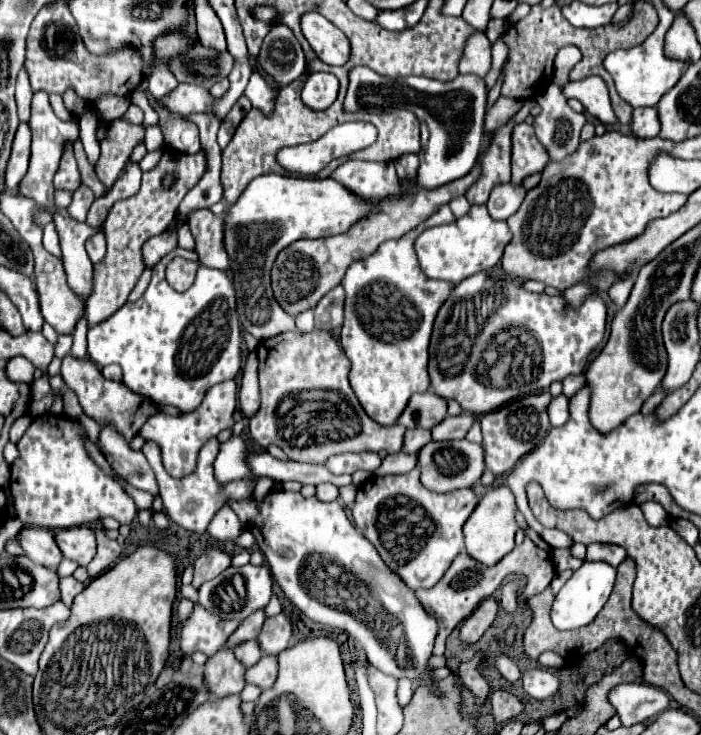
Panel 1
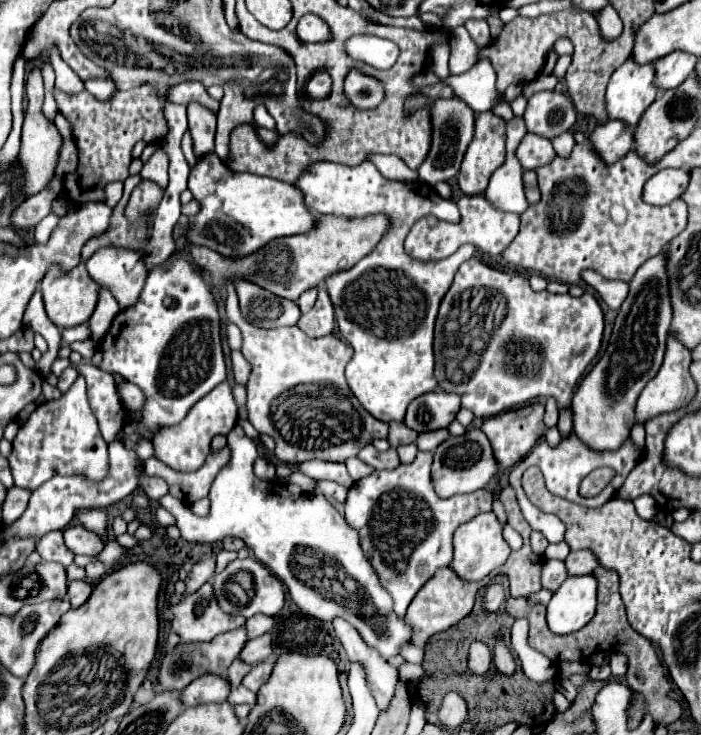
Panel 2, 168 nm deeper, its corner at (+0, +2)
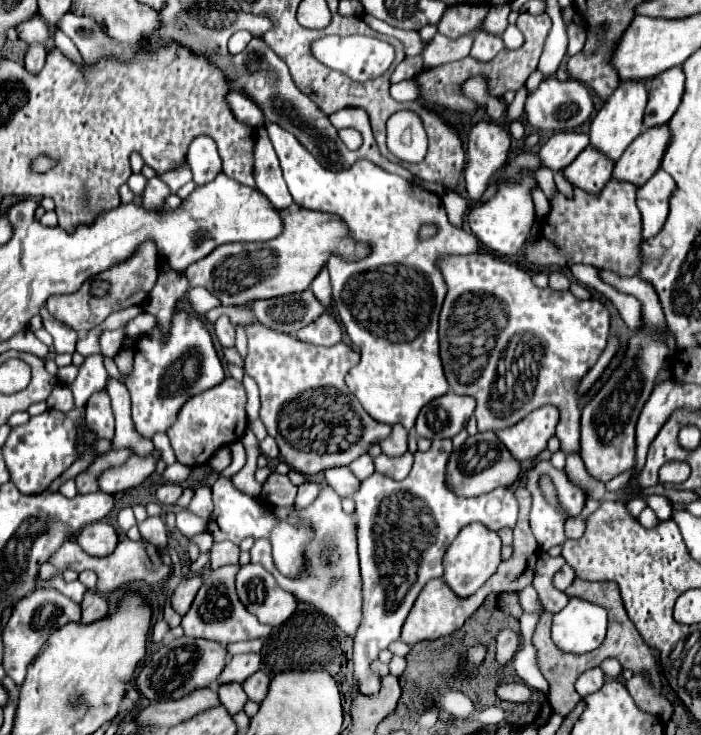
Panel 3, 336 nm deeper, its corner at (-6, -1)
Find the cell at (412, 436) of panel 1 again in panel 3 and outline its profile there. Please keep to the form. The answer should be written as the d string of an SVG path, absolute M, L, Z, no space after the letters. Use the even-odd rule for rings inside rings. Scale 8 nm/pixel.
M396 424L392 428L390 438L386 438L380 446L382 446L382 452L388 456L402 456L408 450L408 432L404 430L402 424Z

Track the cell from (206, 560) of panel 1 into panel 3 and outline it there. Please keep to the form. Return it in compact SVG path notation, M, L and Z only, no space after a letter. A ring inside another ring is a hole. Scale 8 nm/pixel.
M194 576L194 578L188 578L188 580L182 580L180 586L176 588L174 596L172 596L172 606L174 610L178 610L178 614L186 614L194 602L194 596L196 592L200 590L204 578L202 576Z

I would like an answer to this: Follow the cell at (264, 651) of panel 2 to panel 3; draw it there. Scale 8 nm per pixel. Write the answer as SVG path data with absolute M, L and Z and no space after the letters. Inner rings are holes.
M248 652L248 654L236 654L226 664L226 670L220 674L218 682L244 682L248 676L260 670L262 654Z

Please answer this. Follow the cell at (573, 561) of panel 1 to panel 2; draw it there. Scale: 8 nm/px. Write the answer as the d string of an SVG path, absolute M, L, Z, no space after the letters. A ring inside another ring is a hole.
M544 559L544 567L542 567L542 589L548 591L556 591L562 581L566 579L566 571L564 571L564 563L556 561L556 559Z

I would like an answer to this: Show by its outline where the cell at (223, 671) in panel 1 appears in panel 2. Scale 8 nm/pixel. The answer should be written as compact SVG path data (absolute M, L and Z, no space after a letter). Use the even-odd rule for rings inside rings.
M204 675L192 681L180 695L180 701L186 707L202 705L202 703L222 703L230 695L230 685L220 675Z

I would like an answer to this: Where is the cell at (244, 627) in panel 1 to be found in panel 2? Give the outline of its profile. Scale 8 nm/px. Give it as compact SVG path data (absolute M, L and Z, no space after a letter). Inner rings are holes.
M240 627L236 631L228 631L224 635L218 635L210 643L182 643L180 641L172 651L166 651L160 655L156 679L162 687L162 691L180 693L188 683L192 683L200 675L208 675L208 673L224 675L228 671L228 667L232 665L232 661L236 659L236 655L242 651L244 643L246 643L246 629L244 627Z

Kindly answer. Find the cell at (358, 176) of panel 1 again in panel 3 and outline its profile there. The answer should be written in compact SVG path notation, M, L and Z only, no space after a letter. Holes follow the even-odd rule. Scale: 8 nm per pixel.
M266 124L274 150L280 158L280 166L284 170L284 180L294 202L302 208L312 208L320 212L334 212L348 222L350 234L356 240L370 242L372 252L368 258L360 260L358 264L344 262L340 258L330 258L326 268L330 272L332 294L334 294L334 308L338 312L340 322L344 324L352 344L360 350L360 364L346 374L346 384L350 392L358 398L362 408L378 422L386 422L390 426L402 424L410 430L416 422L418 412L430 400L448 392L448 382L442 372L440 354L438 354L438 316L446 296L446 282L440 274L436 262L444 256L466 256L478 252L478 240L474 234L466 232L462 226L454 226L444 210L444 204L438 194L420 188L404 180L402 176L390 174L380 166L372 164L370 160L358 160L354 166L346 170L328 170L318 164L318 160L284 128L278 124ZM432 222L440 224L438 236L418 242L418 226Z

